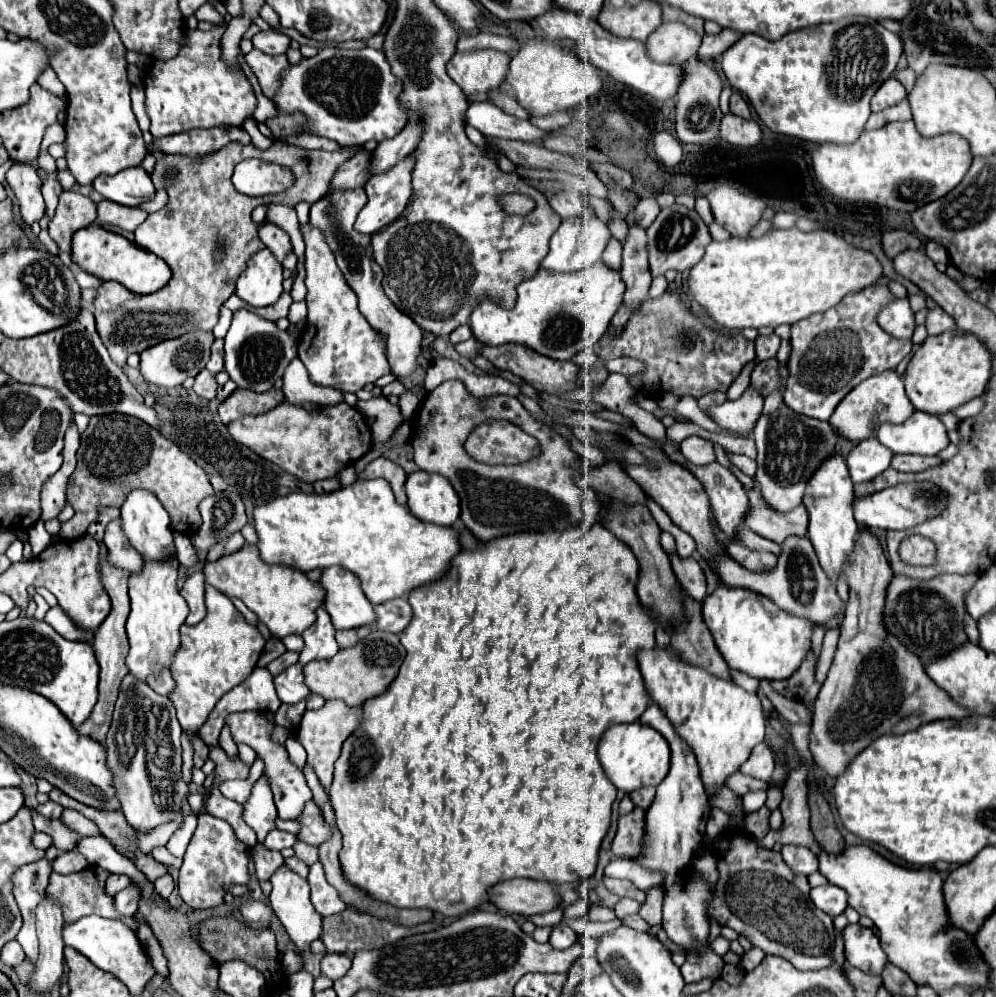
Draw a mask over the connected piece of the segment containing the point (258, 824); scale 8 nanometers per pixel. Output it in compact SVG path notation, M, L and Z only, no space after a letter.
M262 774L254 788L250 800L244 804L244 822L254 828L256 836L266 836L268 830L274 828L274 820L278 818L276 806L272 800L272 790L268 778Z

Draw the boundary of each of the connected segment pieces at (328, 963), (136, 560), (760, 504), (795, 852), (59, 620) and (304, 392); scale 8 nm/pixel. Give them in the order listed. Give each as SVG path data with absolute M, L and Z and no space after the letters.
M326 952L320 964L322 964L322 974L326 974L332 980L336 980L336 978L344 976L350 970L352 960L348 956L344 956L344 954L328 954Z
M120 518L112 520L106 526L106 534L104 534L104 544L108 546L110 552L110 564L128 570L130 574L142 568L142 556L136 552L136 548L130 546L128 538L122 532L120 526Z
M756 490L748 492L748 498L750 498L750 504L748 504L750 510L746 516L746 526L750 530L778 544L782 544L788 536L806 538L808 512L802 504L796 506L792 512L782 514L782 512L772 512L772 508L768 508L764 500L760 500L760 492Z
M782 846L780 850L784 862L796 872L796 874L812 874L818 870L818 860L816 856L808 850L808 848L802 848L802 846Z
M54 606L54 608L50 608L48 612L46 612L46 618L44 618L48 624L52 624L52 628L60 634L60 636L64 636L64 638L68 638L68 640L86 640L86 642L92 642L92 632L90 630L84 630L84 628L78 628L70 618L68 618L68 614L60 608L60 606Z
M294 358L284 372L284 396L290 404L316 402L322 406L334 406L336 402L344 402L344 394L340 390L312 384L300 358Z

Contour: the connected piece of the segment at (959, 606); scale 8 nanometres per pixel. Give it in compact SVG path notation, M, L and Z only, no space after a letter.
M894 574L886 588L886 604L882 614L884 628L924 664L930 664L932 660L950 654L952 650L968 642L968 636L964 632L964 596L972 590L978 578L980 576L970 574L940 574L932 580L914 580L902 574Z

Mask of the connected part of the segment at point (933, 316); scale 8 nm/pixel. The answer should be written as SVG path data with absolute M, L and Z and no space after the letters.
M932 308L928 312L928 318L926 318L926 328L928 328L928 334L942 334L942 332L956 332L956 322L950 314L946 314L942 308Z

